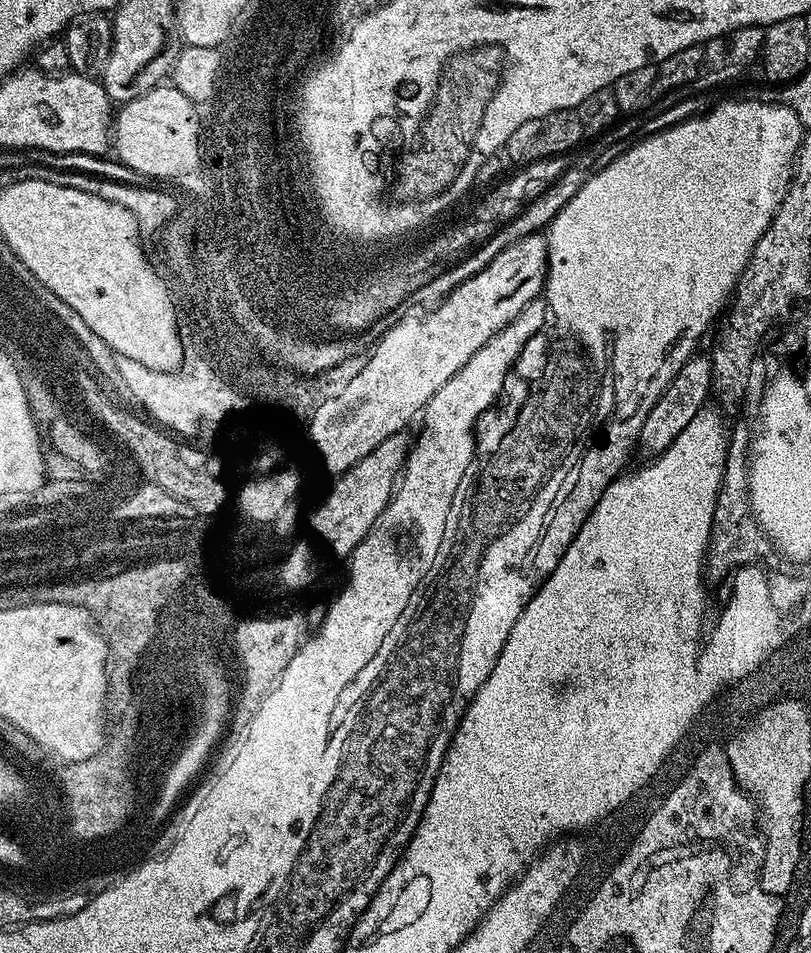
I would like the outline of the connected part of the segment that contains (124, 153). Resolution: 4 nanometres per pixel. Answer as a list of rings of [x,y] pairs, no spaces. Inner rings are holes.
[[[157,86],[146,94],[133,100],[123,101],[114,116],[114,123],[110,129],[111,139],[114,141],[114,152],[120,155],[120,160],[128,168],[141,172],[144,176],[157,176],[164,180],[167,176],[187,178],[197,164],[195,137],[201,117],[198,115],[197,105],[193,97],[188,97],[180,88],[164,88]]]

